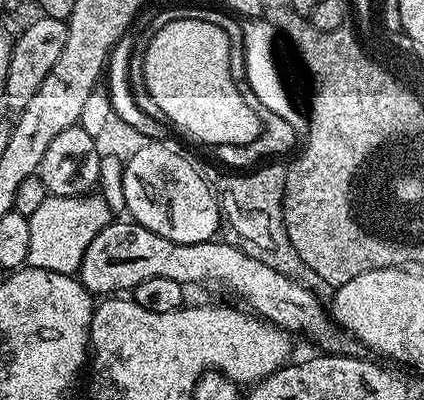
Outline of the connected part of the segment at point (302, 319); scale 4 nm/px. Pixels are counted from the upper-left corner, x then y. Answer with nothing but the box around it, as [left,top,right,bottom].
[78,220,361,357]

